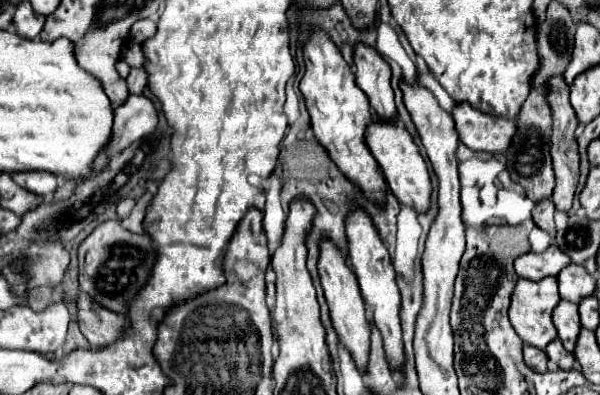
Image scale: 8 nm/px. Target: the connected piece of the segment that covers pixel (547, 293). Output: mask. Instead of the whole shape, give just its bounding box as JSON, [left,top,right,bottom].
[509,278,561,348]

